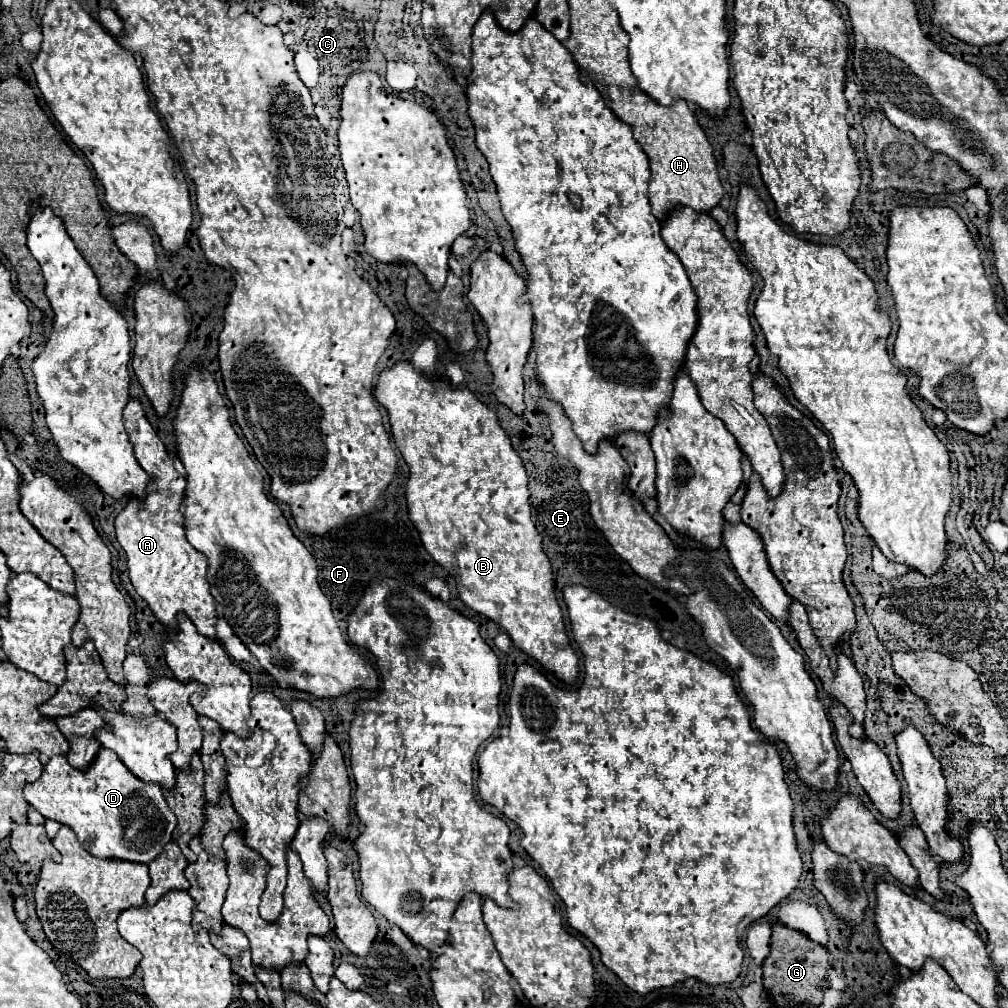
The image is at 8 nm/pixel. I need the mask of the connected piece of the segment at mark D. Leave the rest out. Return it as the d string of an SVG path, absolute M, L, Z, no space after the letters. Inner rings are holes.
M101 748L87 772L75 770L65 756L53 756L43 768L37 782L23 790L25 800L47 820L69 826L83 848L107 860L127 860L147 864L163 852L171 842L177 826L175 814L169 810L157 784L143 784L133 776L115 752Z

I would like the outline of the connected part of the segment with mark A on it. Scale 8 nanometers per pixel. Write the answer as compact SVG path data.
M129 400L123 412L125 430L135 448L135 458L149 474L147 496L143 500L131 498L131 502L119 512L115 520L117 540L127 556L129 578L135 592L153 610L153 616L169 628L177 626L177 614L185 612L195 624L197 632L205 638L215 638L217 610L215 600L207 584L207 558L199 554L185 538L185 518L181 514L181 502L185 492L185 478L175 470L163 442L145 418L143 406L137 400Z

